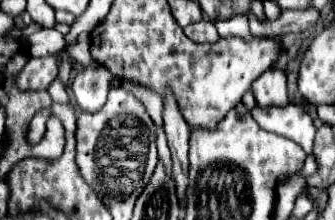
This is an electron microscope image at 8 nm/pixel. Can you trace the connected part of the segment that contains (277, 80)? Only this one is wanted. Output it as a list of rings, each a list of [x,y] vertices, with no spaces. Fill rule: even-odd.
[[[267,70],[253,82],[253,94],[257,106],[283,106],[289,104],[287,98],[287,78],[283,70]]]

